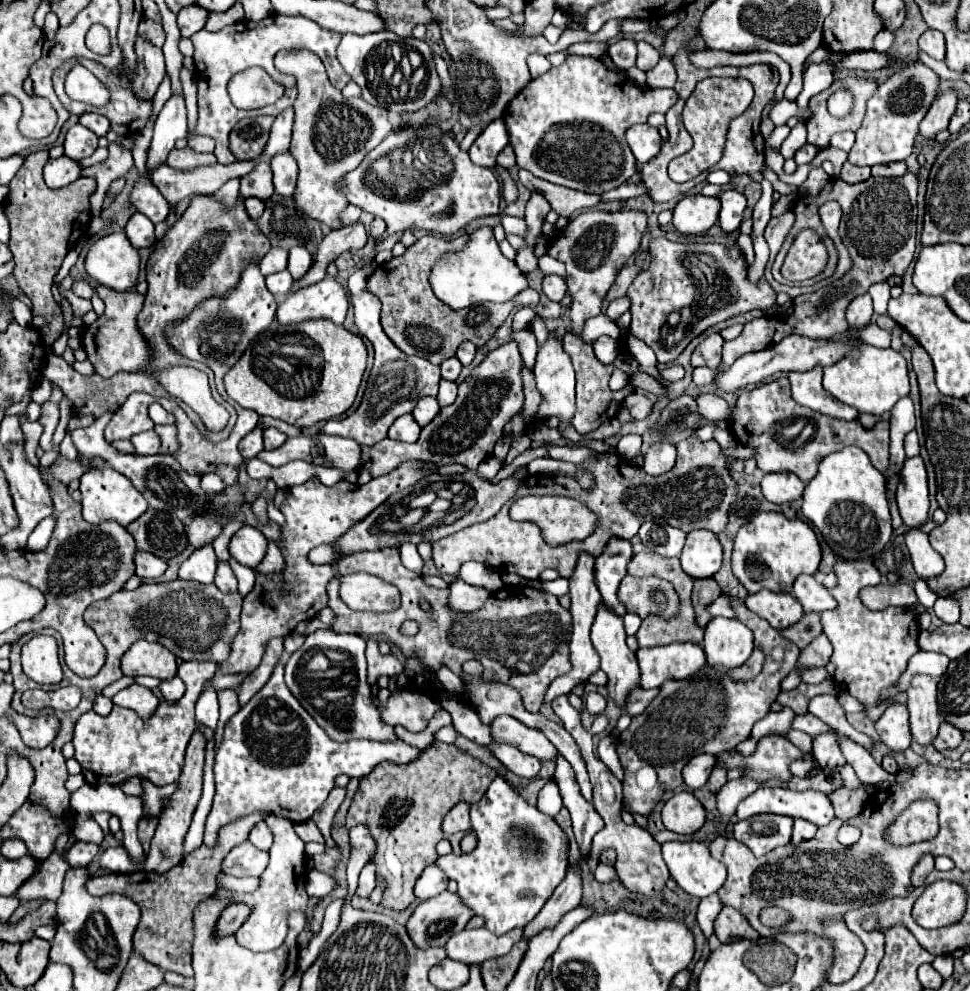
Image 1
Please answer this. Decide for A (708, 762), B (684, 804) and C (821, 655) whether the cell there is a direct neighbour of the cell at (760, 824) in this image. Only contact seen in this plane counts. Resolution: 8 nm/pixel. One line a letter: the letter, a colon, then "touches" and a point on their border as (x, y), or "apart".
A: apart
B: apart
C: apart

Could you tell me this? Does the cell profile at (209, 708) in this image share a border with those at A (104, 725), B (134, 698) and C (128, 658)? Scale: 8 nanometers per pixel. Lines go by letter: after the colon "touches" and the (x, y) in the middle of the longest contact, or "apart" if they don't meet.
A: touches (196, 703)
B: apart
C: apart

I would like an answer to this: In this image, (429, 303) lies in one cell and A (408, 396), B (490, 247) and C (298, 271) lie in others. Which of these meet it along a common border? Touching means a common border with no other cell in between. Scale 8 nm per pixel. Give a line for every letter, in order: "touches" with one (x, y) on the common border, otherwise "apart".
A: touches (384, 330)
B: touches (469, 305)
C: apart

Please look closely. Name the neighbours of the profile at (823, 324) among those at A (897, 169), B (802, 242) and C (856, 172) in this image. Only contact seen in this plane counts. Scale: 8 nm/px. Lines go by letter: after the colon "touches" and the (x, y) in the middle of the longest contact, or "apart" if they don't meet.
A: touches (889, 177)
B: touches (790, 248)
C: touches (854, 183)

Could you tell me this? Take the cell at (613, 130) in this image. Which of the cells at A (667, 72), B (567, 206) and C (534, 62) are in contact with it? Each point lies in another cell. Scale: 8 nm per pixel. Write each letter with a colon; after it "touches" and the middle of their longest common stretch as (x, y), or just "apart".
A: touches (661, 88)
B: touches (558, 184)
C: touches (542, 74)

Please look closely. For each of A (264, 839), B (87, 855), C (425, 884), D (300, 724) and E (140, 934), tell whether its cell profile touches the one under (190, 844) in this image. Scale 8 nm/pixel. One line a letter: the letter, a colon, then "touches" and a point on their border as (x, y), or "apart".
A: apart
B: apart
C: apart
D: touches (213, 797)
E: touches (192, 850)

